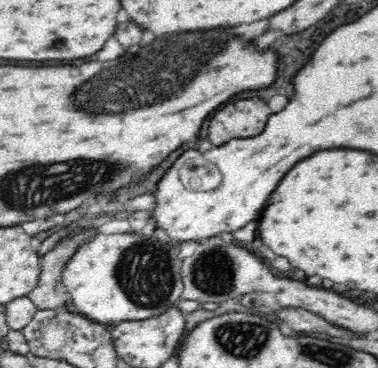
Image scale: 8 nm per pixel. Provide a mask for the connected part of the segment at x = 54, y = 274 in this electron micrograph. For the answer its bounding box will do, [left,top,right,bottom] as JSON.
[26,230,97,310]

